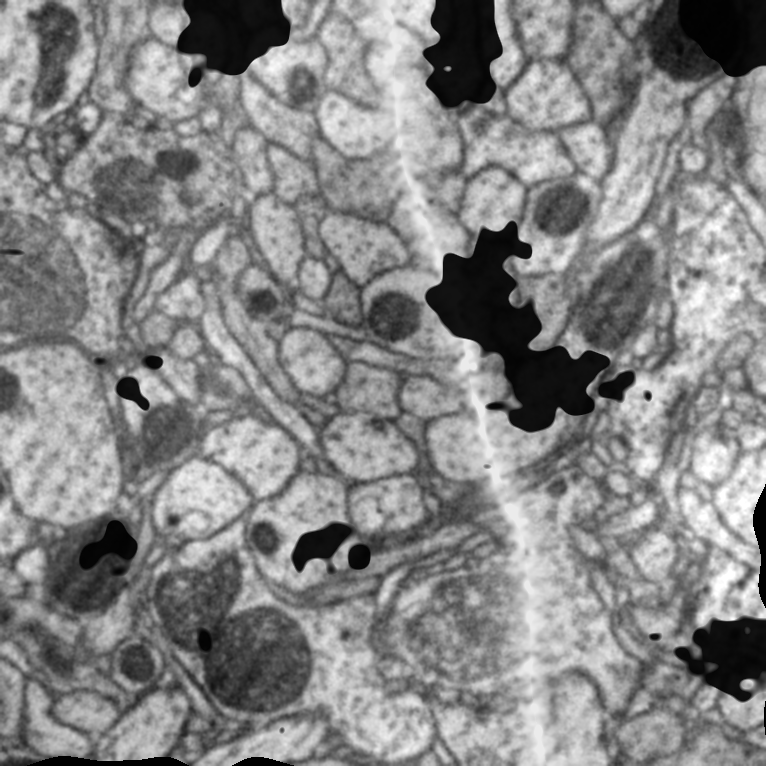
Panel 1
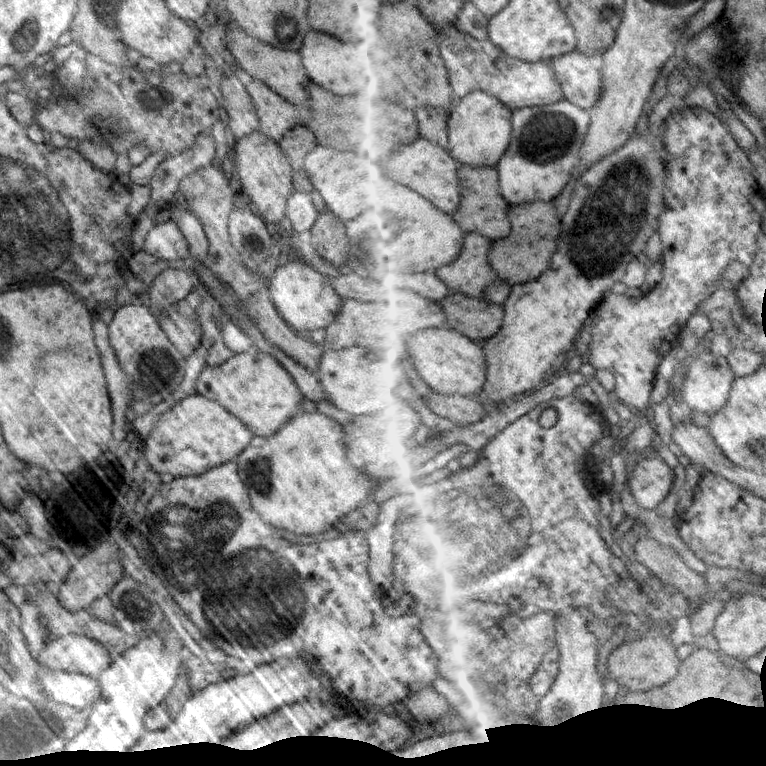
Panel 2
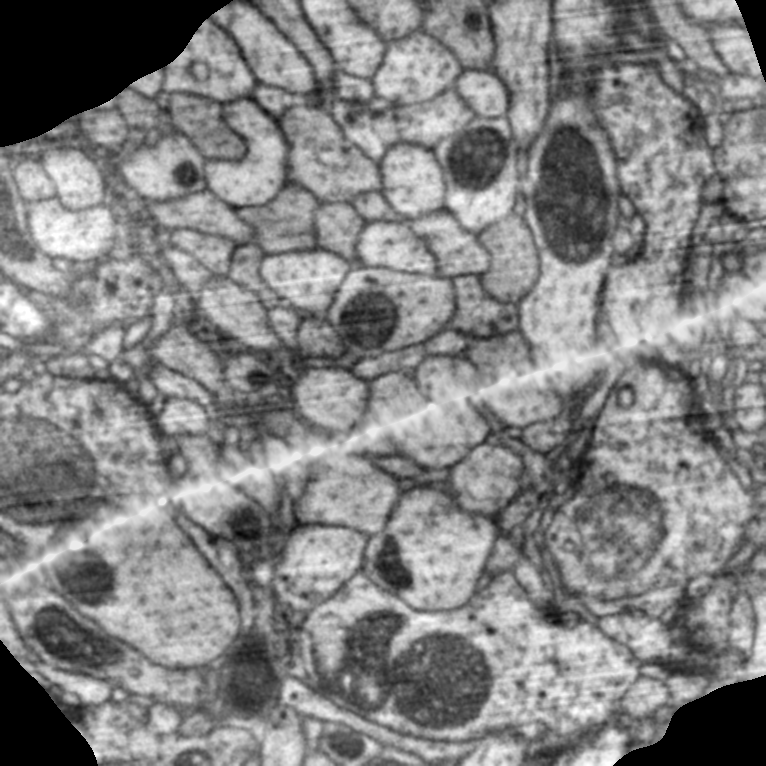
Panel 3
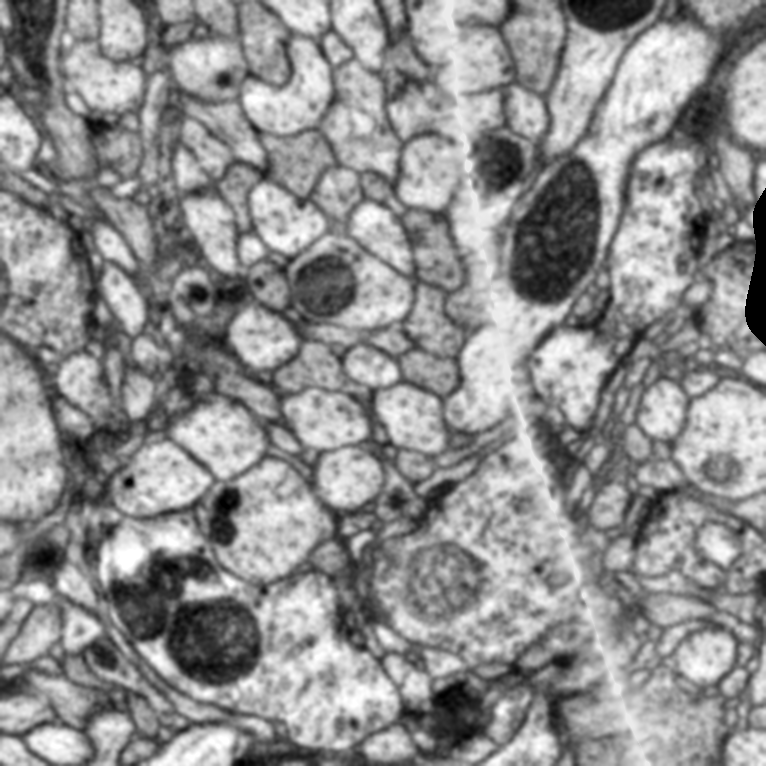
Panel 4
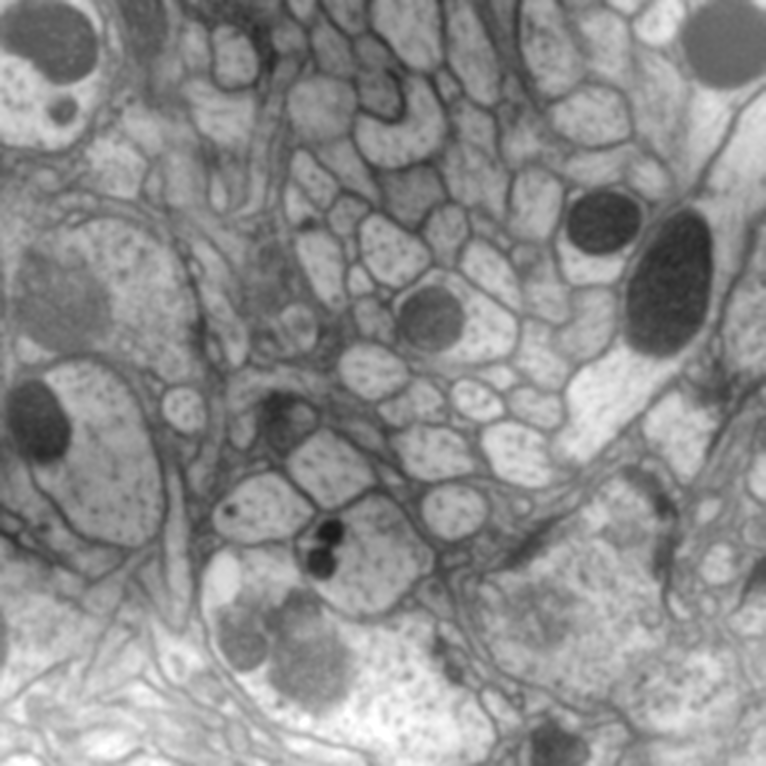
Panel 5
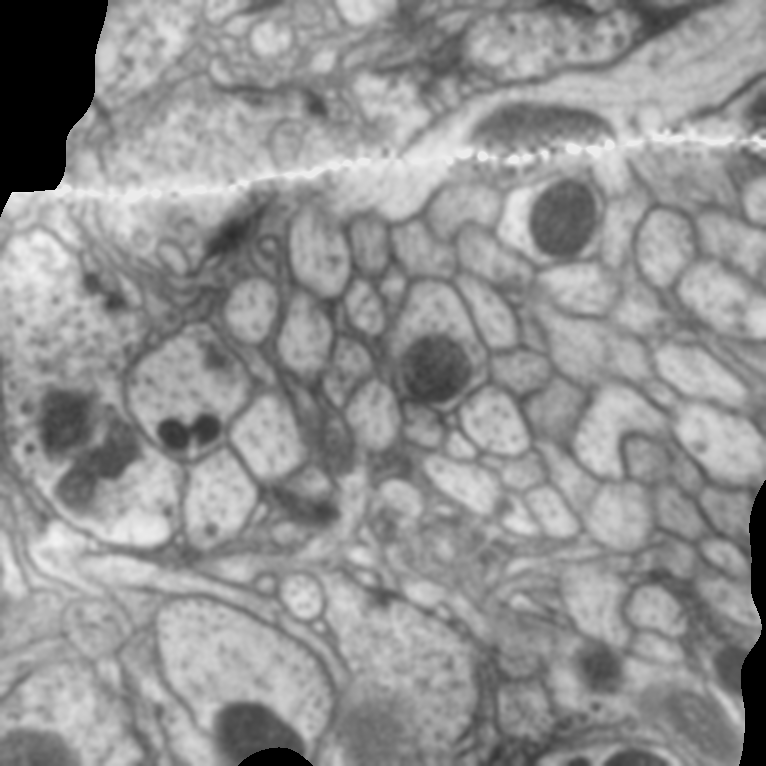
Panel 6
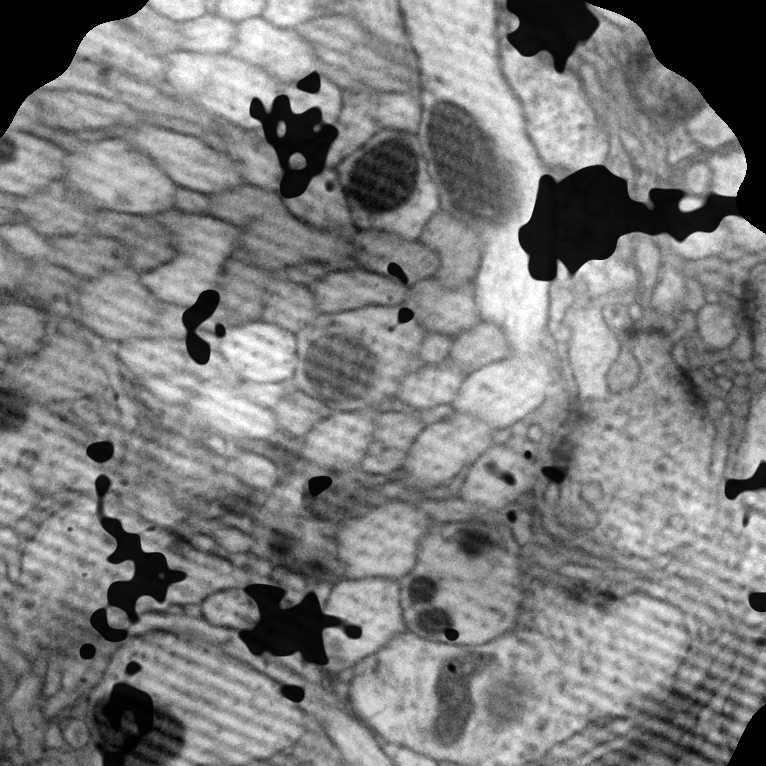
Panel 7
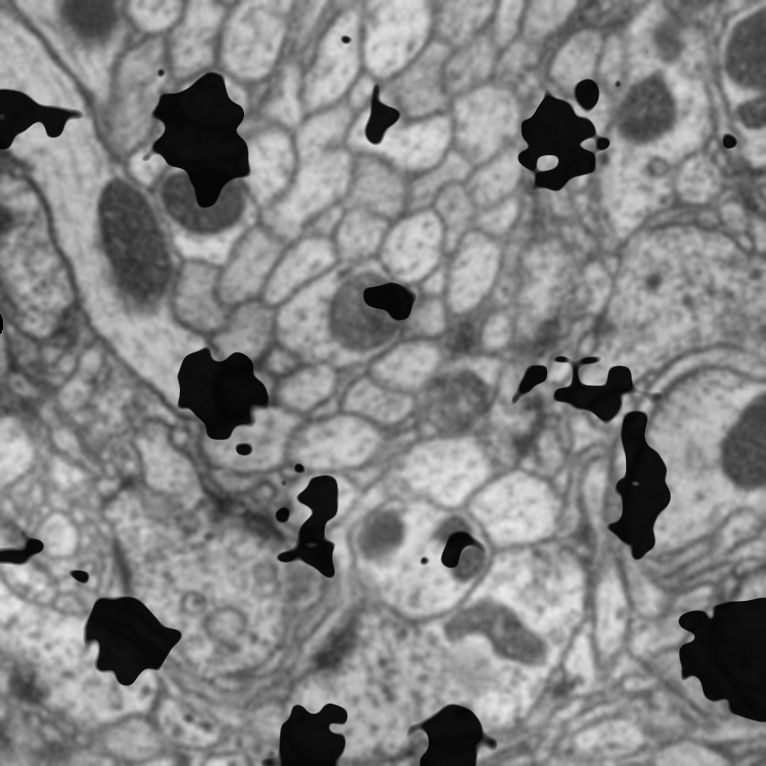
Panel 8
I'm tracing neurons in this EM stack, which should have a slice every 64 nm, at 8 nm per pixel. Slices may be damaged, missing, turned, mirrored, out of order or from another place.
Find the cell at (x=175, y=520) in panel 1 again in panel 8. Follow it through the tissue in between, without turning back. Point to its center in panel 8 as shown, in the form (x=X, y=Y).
(x=519, y=509)

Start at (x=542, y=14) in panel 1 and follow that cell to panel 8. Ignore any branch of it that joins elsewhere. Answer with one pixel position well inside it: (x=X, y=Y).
(x=191, y=46)

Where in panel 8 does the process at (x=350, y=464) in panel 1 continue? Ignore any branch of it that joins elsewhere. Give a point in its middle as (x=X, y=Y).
(x=342, y=443)

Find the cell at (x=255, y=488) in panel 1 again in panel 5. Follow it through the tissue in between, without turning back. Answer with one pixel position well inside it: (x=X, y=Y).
(x=333, y=473)

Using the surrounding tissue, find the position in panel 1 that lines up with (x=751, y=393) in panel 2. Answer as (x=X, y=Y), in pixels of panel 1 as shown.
(x=758, y=469)

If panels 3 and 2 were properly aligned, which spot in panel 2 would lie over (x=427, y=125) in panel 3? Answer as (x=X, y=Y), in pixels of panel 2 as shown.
(x=518, y=84)

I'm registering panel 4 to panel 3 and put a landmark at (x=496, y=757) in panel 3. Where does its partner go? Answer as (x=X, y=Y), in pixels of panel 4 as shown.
(x=232, y=733)

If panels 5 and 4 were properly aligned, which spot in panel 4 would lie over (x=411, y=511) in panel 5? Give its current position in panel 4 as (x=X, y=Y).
(x=309, y=478)

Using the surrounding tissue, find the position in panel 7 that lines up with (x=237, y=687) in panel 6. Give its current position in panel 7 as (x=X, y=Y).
(x=192, y=714)

